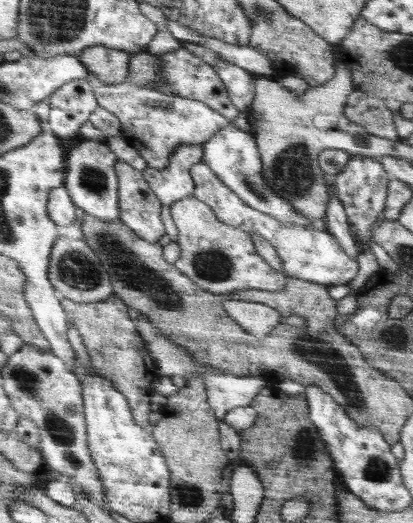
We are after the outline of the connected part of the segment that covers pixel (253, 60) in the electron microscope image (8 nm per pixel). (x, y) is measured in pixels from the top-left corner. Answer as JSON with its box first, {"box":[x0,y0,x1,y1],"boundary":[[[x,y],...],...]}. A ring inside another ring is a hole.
{"box":[178,25,274,76],"boundary":[[[186,25],[180,28],[178,35],[184,42],[189,41],[207,47],[207,49],[218,53],[225,61],[238,65],[241,69],[246,69],[254,76],[274,76],[272,61],[249,45],[240,46],[225,43],[223,40],[213,39],[212,37],[205,37]]]}

